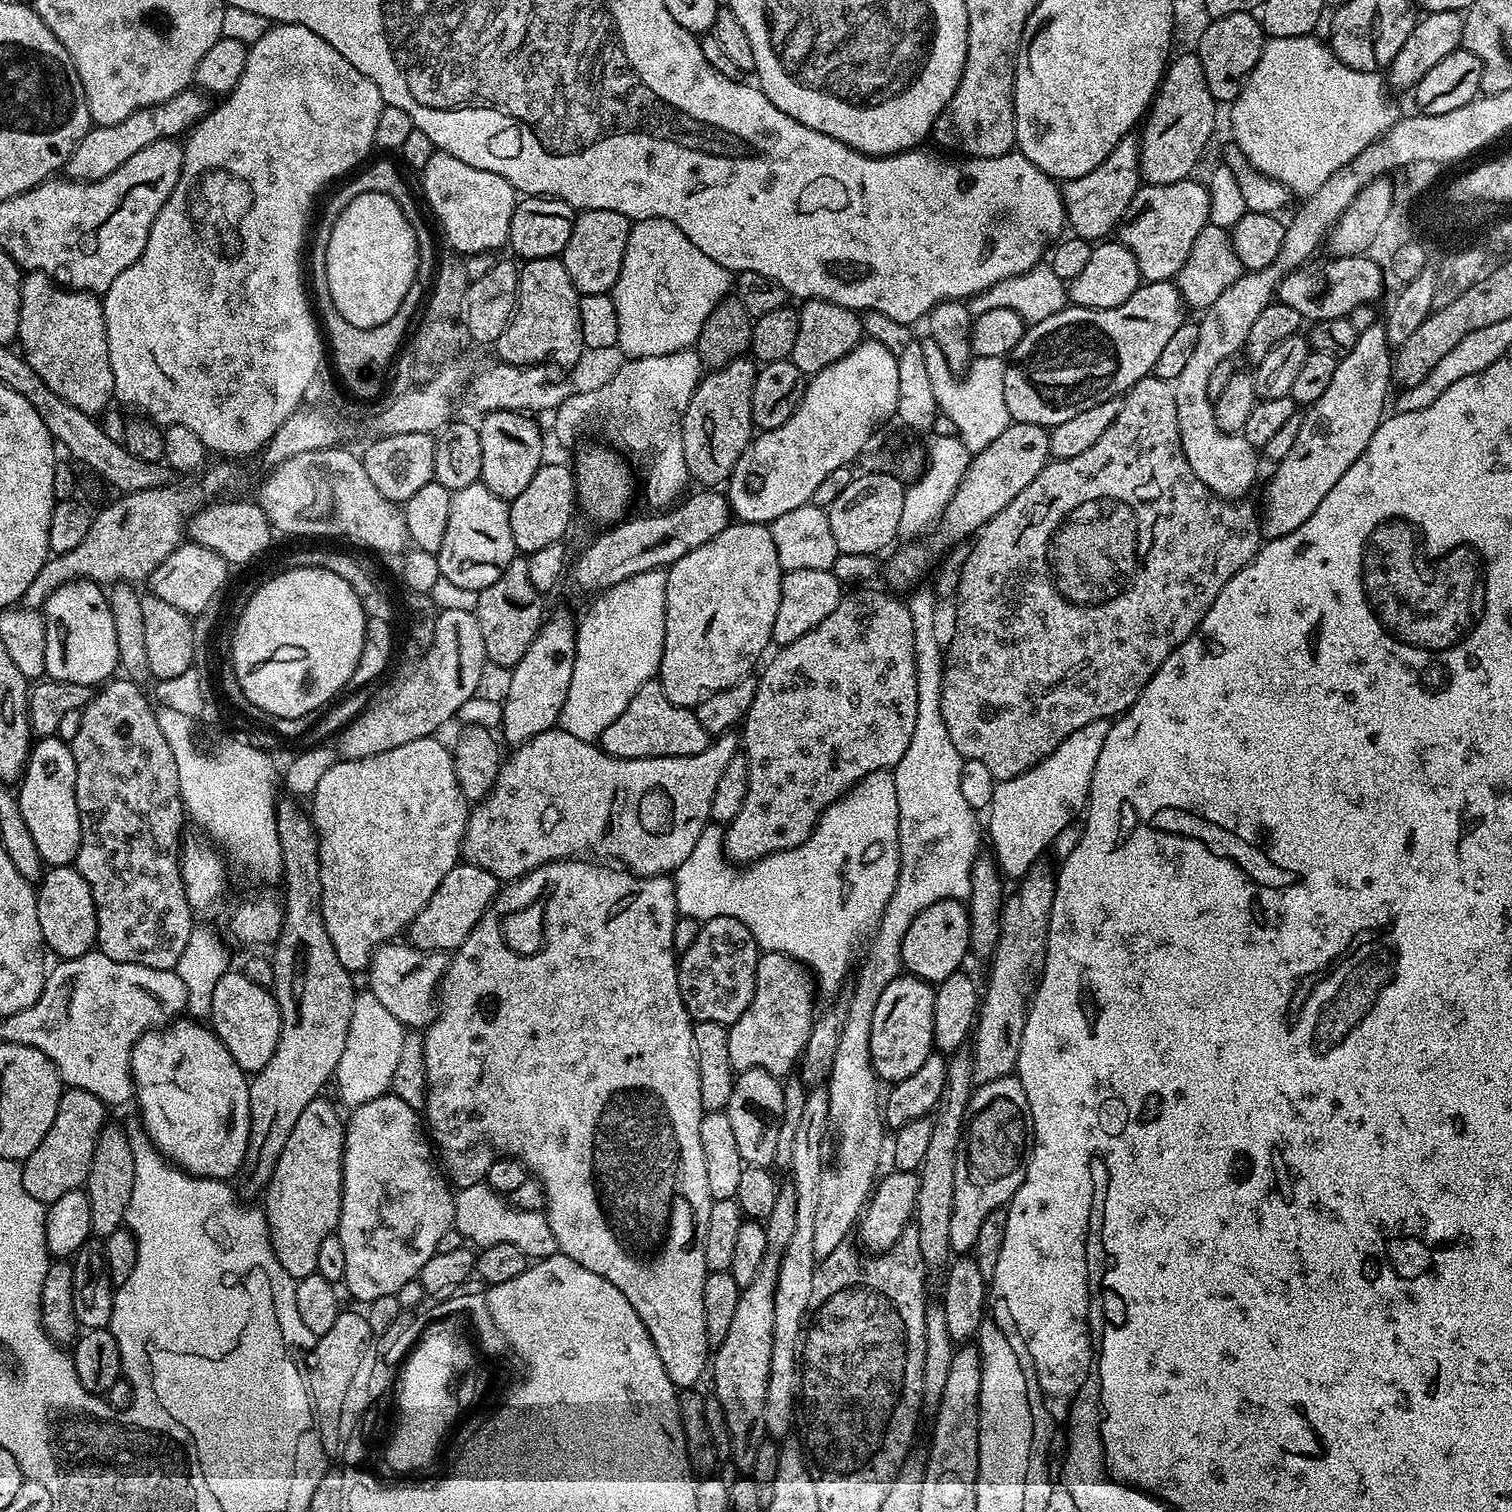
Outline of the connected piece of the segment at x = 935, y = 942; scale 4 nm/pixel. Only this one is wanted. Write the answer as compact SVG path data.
M939 900L934 906L926 906L914 922L910 922L910 930L906 930L906 938L902 938L900 962L905 973L917 976L920 980L939 982L950 978L950 974L961 971L964 955L969 955L971 942L971 922L968 909L959 900Z

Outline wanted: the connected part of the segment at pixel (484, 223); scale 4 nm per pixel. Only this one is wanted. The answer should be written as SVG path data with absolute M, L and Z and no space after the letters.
M436 151L433 156L430 158L430 162L426 162L426 166L424 169L422 169L422 176L424 176L424 196L426 199L428 199L428 204L430 207L432 207L432 212L434 215L436 215L436 220L438 223L440 223L440 228L442 231L444 231L444 236L446 239L448 239L448 244L453 253L456 254L463 254L464 256L469 256L470 254L478 254L479 252L490 252L493 254L499 253L499 248L502 249L507 245L508 242L508 235L510 234L510 218L514 218L514 210L516 209L517 203L518 203L518 193L514 186L510 186L510 182L506 182L506 178L502 178L502 174L490 174L490 170L478 170L478 166L466 166L466 162L458 162L458 158L454 158L450 154L446 154L445 152Z

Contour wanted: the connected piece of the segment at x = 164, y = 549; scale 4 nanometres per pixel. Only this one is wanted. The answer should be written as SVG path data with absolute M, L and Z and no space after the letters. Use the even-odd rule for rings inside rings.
M220 463L224 464L216 464L209 470L200 488L169 486L138 490L121 495L116 498L120 500L106 505L101 512L97 511L93 515L90 531L79 546L74 546L74 550L66 550L66 554L61 556L49 555L42 570L38 570L38 578L34 578L34 582L30 582L26 589L23 607L43 609L50 593L72 580L92 580L101 586L147 581L148 575L158 568L158 562L162 562L178 545L185 543L190 517L199 512L209 498L235 493L232 491L240 480L240 472L232 465L235 463Z

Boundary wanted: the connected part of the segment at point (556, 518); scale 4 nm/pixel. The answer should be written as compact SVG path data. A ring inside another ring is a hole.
M541 464L534 478L530 478L526 490L522 490L522 494L518 494L518 498L511 500L508 506L510 534L514 534L517 553L531 554L534 550L561 543L572 524L572 507L575 509L577 504L573 469L564 464Z

